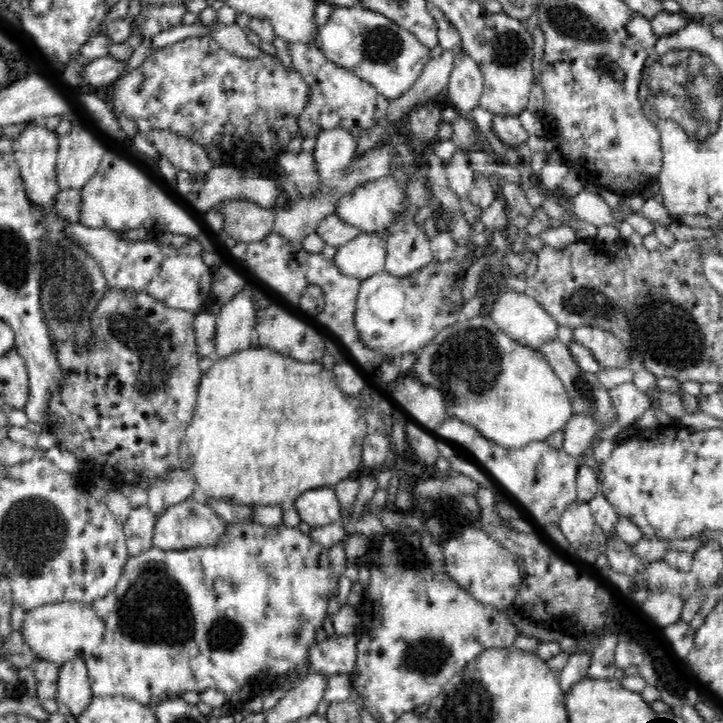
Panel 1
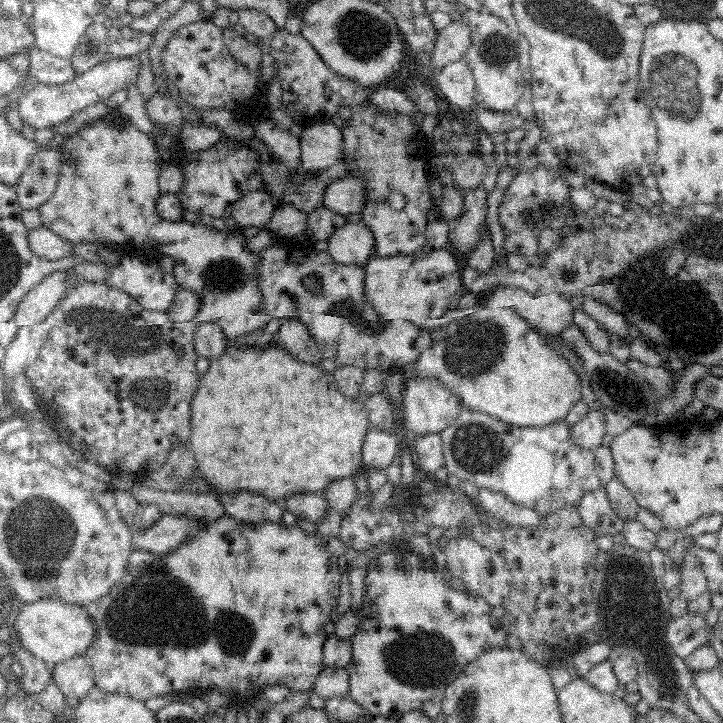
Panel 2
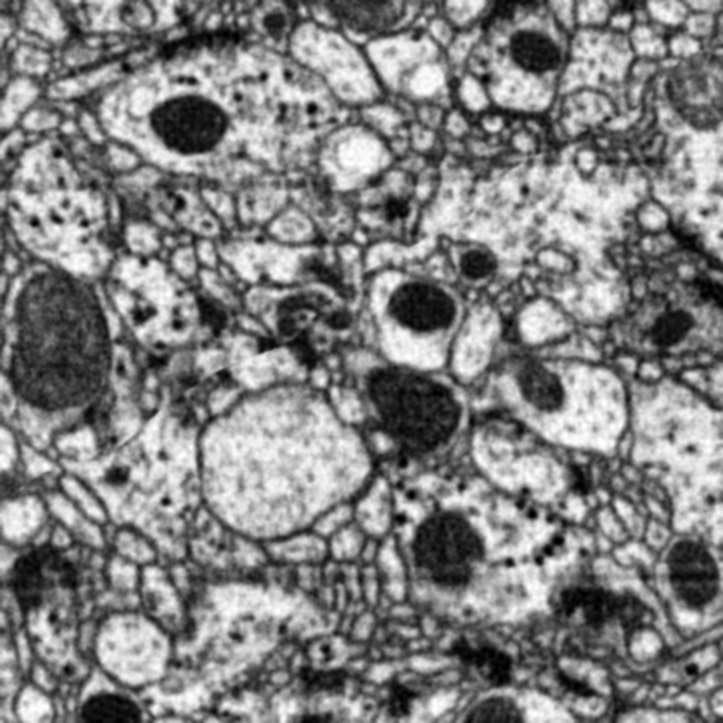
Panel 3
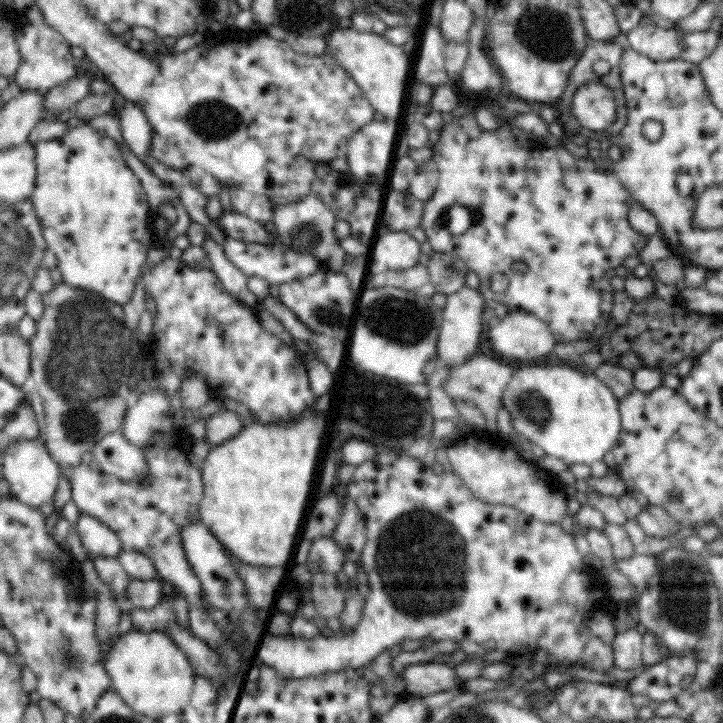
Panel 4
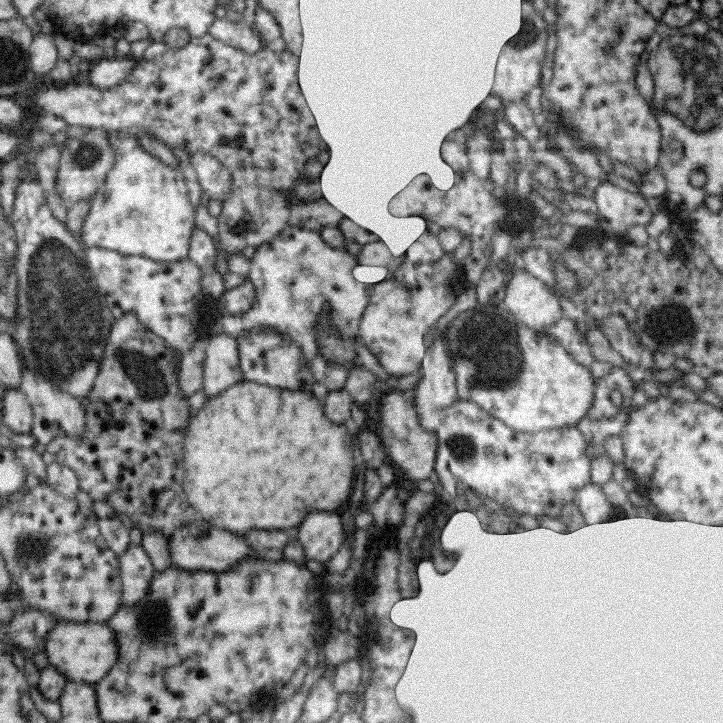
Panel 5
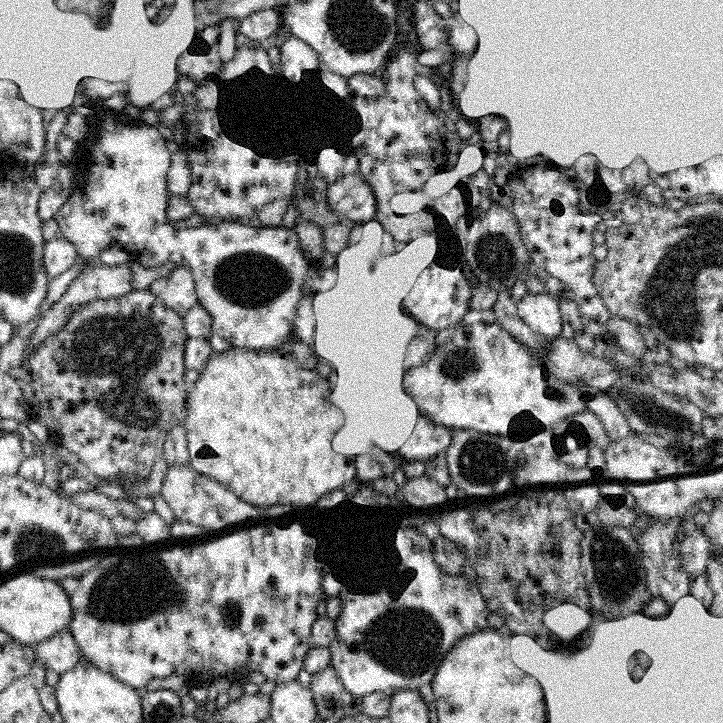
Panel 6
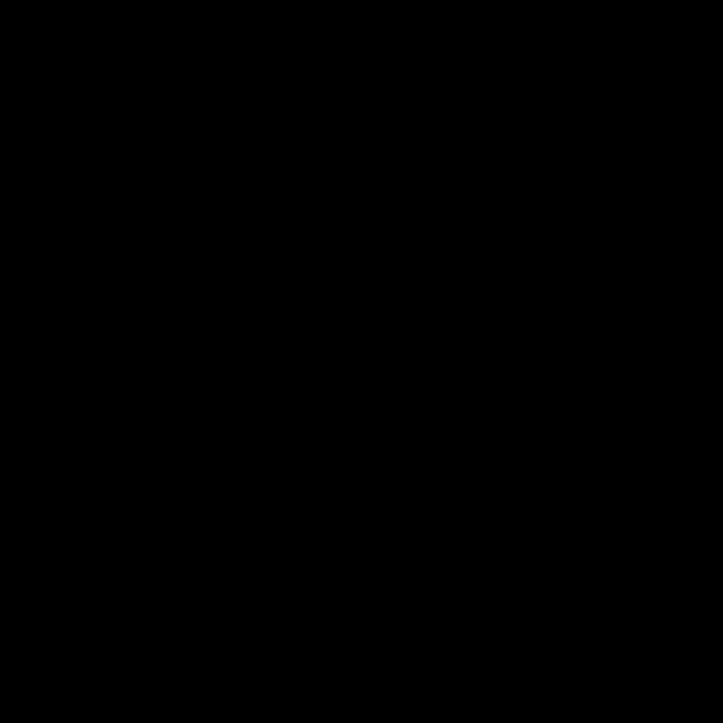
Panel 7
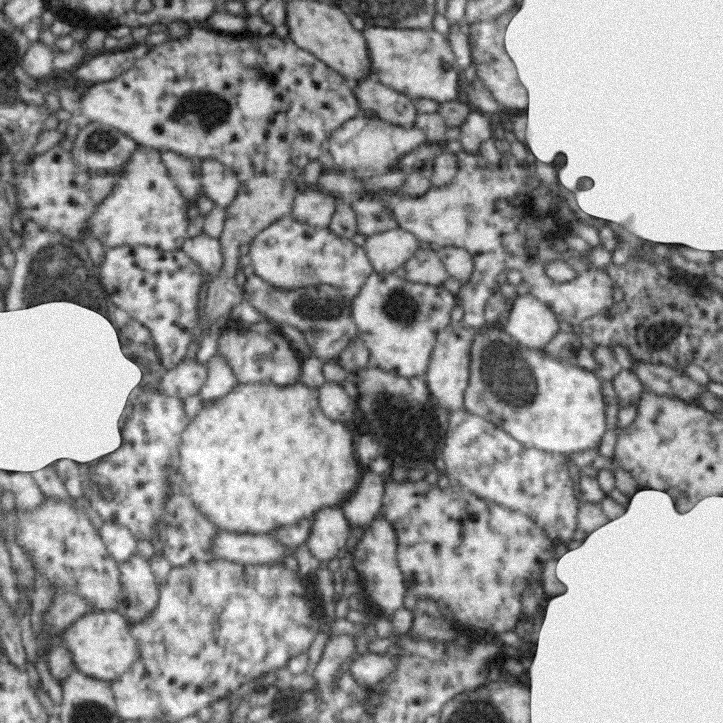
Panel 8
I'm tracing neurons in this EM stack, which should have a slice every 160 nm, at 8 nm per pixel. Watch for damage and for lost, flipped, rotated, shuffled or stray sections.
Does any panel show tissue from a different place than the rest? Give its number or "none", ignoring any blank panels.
none

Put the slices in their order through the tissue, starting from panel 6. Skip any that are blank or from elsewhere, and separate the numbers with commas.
6, 2, 1, 5, 8, 3, 4

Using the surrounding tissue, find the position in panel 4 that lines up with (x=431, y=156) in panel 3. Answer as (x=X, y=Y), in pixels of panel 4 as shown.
(x=428, y=143)

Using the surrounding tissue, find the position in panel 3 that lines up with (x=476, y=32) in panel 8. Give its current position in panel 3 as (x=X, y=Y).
(x=463, y=40)

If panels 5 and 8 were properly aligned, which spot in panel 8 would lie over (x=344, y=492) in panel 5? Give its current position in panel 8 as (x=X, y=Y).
(x=342, y=481)

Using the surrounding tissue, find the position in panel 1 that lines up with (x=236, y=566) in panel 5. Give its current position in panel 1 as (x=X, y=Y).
(x=241, y=547)

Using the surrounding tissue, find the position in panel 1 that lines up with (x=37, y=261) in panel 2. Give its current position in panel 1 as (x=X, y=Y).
(x=58, y=252)

